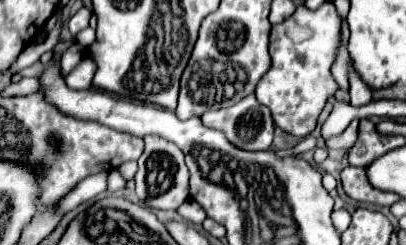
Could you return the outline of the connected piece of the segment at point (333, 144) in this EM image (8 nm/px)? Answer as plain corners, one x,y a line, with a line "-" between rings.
354,119
343,133
326,140
328,149
341,149
347,151
357,140
360,119

